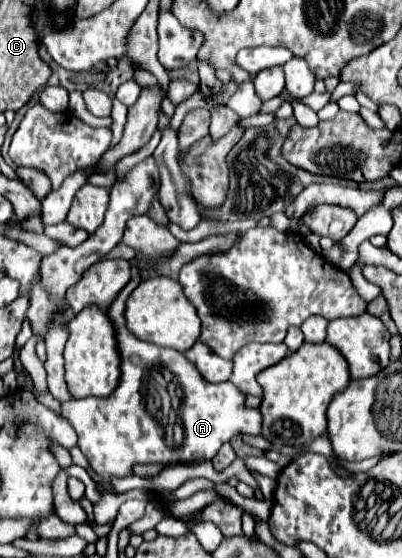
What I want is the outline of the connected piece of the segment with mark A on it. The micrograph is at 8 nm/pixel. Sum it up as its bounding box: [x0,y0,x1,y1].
[62,259,262,485]

